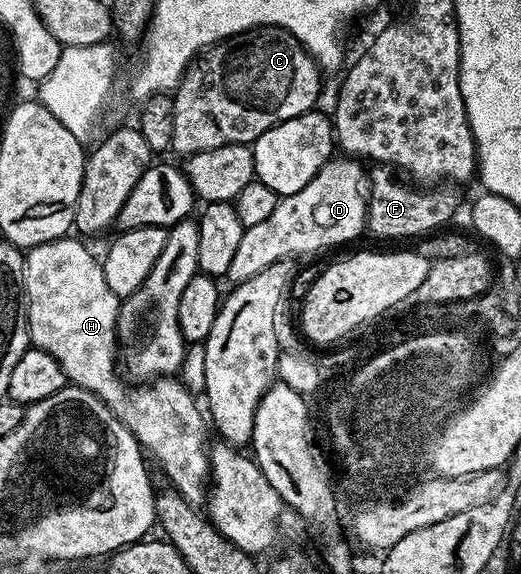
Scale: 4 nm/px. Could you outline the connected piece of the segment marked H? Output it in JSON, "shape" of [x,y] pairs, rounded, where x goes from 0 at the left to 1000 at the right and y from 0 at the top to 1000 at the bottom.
{"shape":[[[129,409],[77,423],[48,443],[42,463],[50,495],[46,537],[60,603],[100,618],[132,669],[184,686],[230,728],[238,744],[246,744],[274,784],[311,808],[321,834],[334,843],[328,847],[351,869],[369,882],[386,882],[386,873],[390,878],[399,866],[403,831],[390,714],[386,720],[370,688],[345,666],[334,664],[342,660],[265,667],[250,685],[251,672],[230,655],[223,634],[230,615],[230,521],[215,500],[207,500],[207,486],[200,486],[194,453],[138,415]]]}

